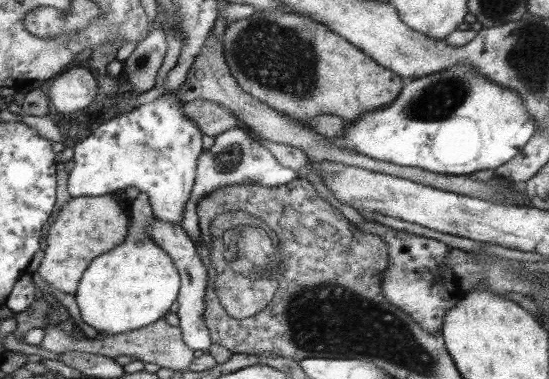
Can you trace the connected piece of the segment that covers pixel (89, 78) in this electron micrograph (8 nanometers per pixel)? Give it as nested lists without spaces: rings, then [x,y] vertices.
[[[83,64],[71,66],[51,87],[53,106],[63,113],[82,111],[99,98],[99,80]]]

